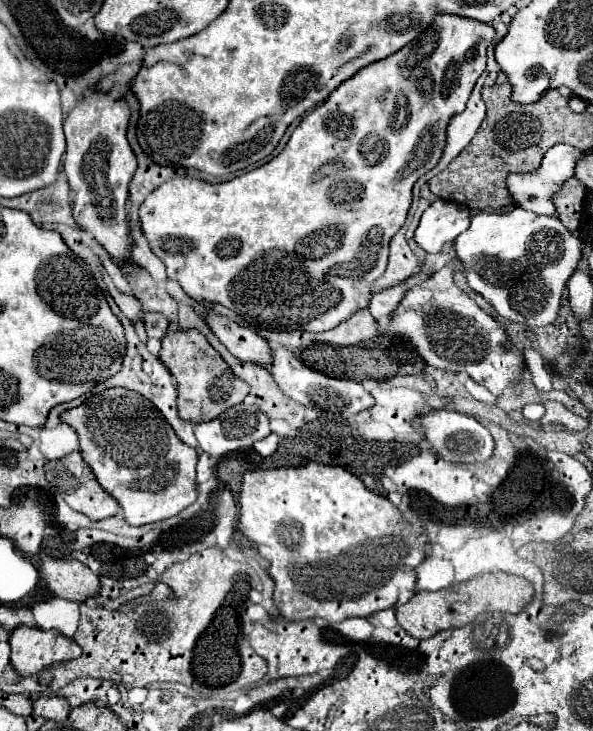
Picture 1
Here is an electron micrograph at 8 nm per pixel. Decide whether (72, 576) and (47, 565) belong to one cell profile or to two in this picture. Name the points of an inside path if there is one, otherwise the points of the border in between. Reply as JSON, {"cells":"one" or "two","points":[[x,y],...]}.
{"cells":"one","points":[[67,573]]}

